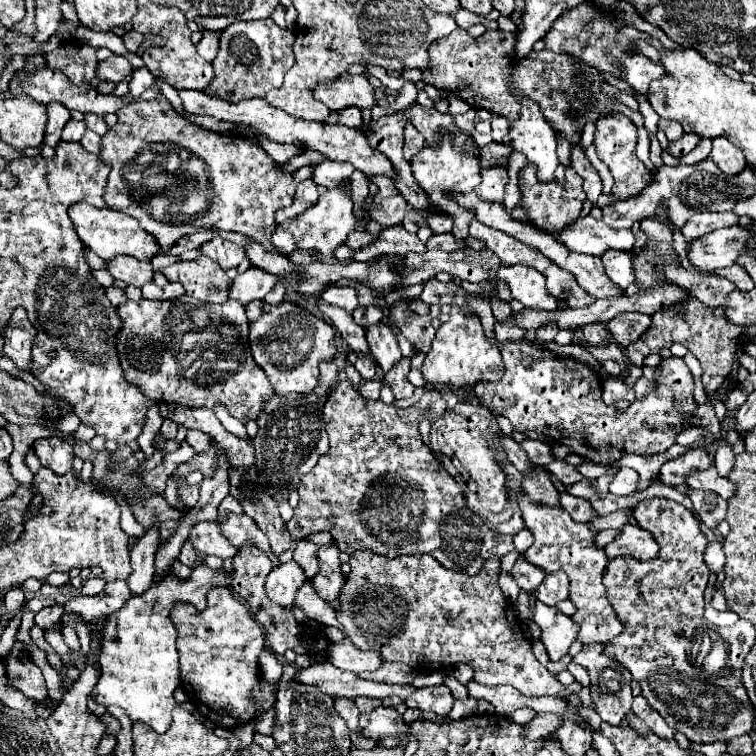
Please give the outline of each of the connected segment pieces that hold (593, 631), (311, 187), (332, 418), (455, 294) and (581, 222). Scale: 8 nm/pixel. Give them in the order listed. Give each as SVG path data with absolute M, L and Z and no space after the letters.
M526 494L518 496L518 504L522 510L524 526L532 532L534 544L524 552L524 558L542 568L546 574L552 574L556 570L562 570L570 578L570 600L576 606L576 614L572 620L580 626L578 640L582 644L594 644L594 642L610 642L614 636L622 632L622 622L614 614L612 604L606 596L606 586L602 584L602 576L608 568L608 556L604 548L598 548L594 544L596 532L588 528L588 524L578 524L570 518L570 514L564 508L552 508L532 502Z
M304 180L298 184L296 188L296 196L294 196L294 204L288 208L282 208L276 212L276 222L282 224L288 218L294 218L298 214L302 214L306 208L310 208L314 202L318 200L318 190L314 180Z
M338 380L324 404L324 420L326 420L326 430L328 430L328 436L330 436L330 450L328 454L320 456L318 464L302 476L300 484L298 484L298 494L300 494L300 502L294 510L294 516L292 520L288 522L288 530L290 534L296 538L296 540L302 540L304 536L308 534L314 534L314 532L322 532L322 530L328 530L334 538L336 538L336 546L340 552L346 552L346 554L354 554L356 550L364 550L364 548L370 548L378 554L384 554L388 558L396 558L396 556L404 556L404 554L430 554L434 556L444 568L450 568L450 570L456 570L456 572L464 572L464 574L478 574L478 570L482 568L482 564L490 558L490 556L504 556L508 552L514 550L514 544L512 544L512 536L506 536L506 534L498 534L498 532L492 532L486 528L486 524L466 506L466 500L464 500L464 494L460 488L452 488L450 484L450 476L444 472L444 468L440 466L440 462L432 456L430 448L422 442L422 436L420 436L420 420L424 417L430 417L431 422L439 418L446 410L446 402L440 398L438 390L430 390L425 392L424 396L414 406L408 406L408 408L396 408L396 406L388 406L380 400L366 400L358 394L358 390L348 382L348 380Z
M436 278L428 280L424 286L424 292L420 294L426 304L456 304L466 310L466 314L474 314L470 308L466 308L466 292L462 286L454 282L438 282Z
M592 216L578 218L578 222L574 222L574 226L566 230L566 234L556 234L556 238L562 238L562 244L566 244L574 252L594 256L602 256L610 248L630 252L636 244L632 230L612 230L602 220L596 220Z

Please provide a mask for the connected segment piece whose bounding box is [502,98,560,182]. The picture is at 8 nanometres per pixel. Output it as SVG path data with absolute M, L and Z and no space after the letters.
M528 98L520 100L520 116L518 120L510 122L510 130L504 136L504 144L512 146L512 150L520 150L528 156L530 164L536 164L538 178L542 182L554 180L554 170L558 168L560 160L556 156L556 132L542 116L538 104Z

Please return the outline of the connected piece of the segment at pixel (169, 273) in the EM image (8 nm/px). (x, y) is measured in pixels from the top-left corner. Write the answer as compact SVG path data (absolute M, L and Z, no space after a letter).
M208 256L176 262L162 268L162 274L168 278L168 282L180 282L188 296L210 304L224 304L232 286L226 272Z

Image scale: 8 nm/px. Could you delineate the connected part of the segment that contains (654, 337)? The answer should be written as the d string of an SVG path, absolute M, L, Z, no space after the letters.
M688 296L682 304L676 306L668 306L664 310L658 310L652 316L652 324L646 330L646 334L632 342L626 348L626 356L632 364L642 366L644 358L652 352L658 352L662 346L670 346L674 342L684 344L702 364L702 384L706 388L708 394L718 390L718 382L722 386L722 382L726 380L726 376L730 376L732 372L732 364L734 364L734 356L738 352L738 348L742 346L742 334L744 334L744 326L736 326L732 324L722 308L710 308L706 304L702 304L698 298Z

